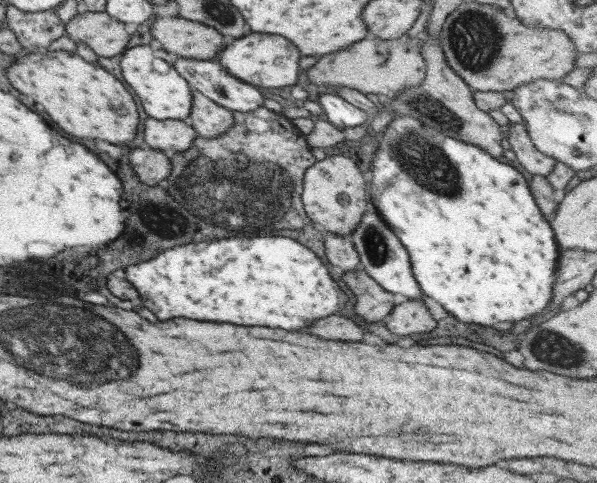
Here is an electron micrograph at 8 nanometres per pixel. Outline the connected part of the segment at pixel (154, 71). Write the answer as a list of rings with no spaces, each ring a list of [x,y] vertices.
[[[147,44],[127,49],[121,57],[120,67],[125,82],[151,118],[185,120],[191,113],[192,88],[174,67],[177,59],[177,55],[163,49],[153,50]]]

